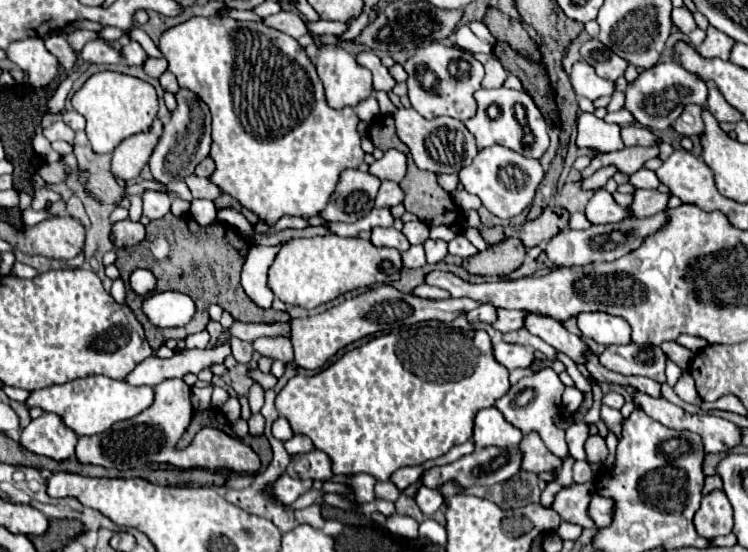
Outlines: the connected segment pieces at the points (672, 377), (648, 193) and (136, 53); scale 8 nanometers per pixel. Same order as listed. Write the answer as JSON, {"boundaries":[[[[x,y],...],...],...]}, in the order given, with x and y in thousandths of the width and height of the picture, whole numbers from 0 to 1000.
{"boundaries":[[[[892,652],[889,679],[893,697],[900,701],[910,681],[912,674],[913,670],[909,665],[904,663],[904,659],[901,659],[898,654]]],[[[850,344],[850,359],[848,359],[842,377],[845,377],[850,395],[872,391],[877,384],[890,380],[896,355],[898,355],[898,348],[893,348],[893,351],[872,351],[872,344]]],[[[174,76],[171,83],[163,87],[163,109],[168,120],[187,120],[195,105],[195,94],[190,91],[190,83],[184,76]]]]}

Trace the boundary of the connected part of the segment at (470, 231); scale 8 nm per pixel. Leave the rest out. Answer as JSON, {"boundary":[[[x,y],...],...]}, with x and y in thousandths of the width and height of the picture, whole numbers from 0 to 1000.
{"boundary":[[[624,411],[620,413],[618,422],[628,435],[628,438],[631,438],[631,442],[634,442],[634,446],[636,446],[636,449],[639,449],[640,455],[646,455],[651,449],[652,442],[650,442],[648,435],[642,426],[639,415]]]}

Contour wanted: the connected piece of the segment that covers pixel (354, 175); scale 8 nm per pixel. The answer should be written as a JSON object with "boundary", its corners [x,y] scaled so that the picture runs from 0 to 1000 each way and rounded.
{"boundary":[[[460,308],[455,333],[430,384],[430,395],[441,402],[476,402],[500,377],[500,359],[508,341],[508,322],[495,312]]]}

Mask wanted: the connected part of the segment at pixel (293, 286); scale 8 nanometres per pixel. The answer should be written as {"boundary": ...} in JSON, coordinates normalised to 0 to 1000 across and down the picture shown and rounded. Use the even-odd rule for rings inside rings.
{"boundary":[[[449,424],[398,431],[382,438],[358,493],[358,522],[380,551],[422,558],[460,529],[535,507],[537,464],[527,449],[503,449],[492,435],[455,431]]]}

